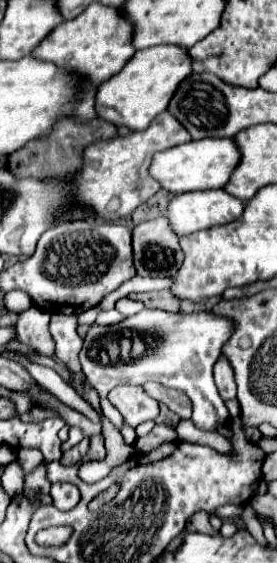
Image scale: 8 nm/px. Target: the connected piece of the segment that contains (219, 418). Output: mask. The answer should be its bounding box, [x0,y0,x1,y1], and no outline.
[82,310,232,431]

